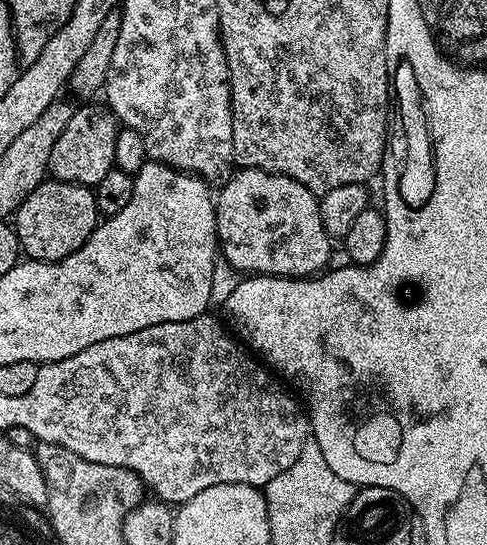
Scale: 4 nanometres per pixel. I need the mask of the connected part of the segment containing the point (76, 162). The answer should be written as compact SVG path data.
M80 104L70 116L70 124L58 136L54 144L54 152L50 152L48 165L51 177L58 182L73 182L95 188L99 181L116 165L114 160L114 140L121 130L121 123L107 105Z

